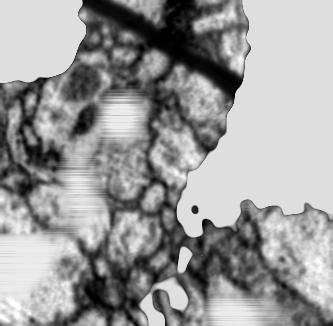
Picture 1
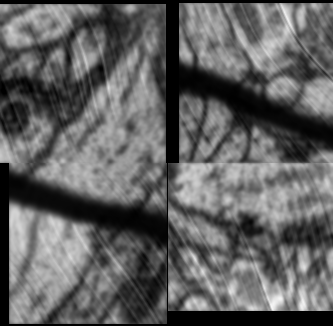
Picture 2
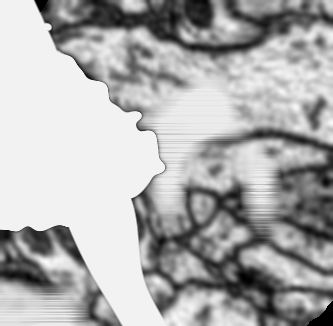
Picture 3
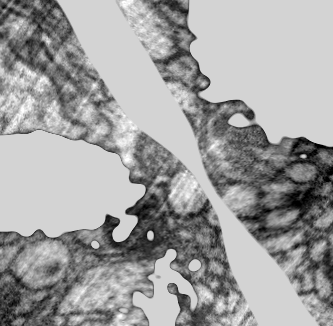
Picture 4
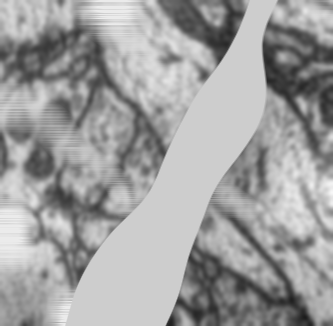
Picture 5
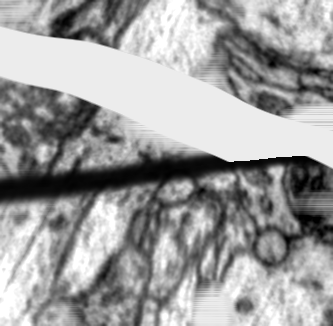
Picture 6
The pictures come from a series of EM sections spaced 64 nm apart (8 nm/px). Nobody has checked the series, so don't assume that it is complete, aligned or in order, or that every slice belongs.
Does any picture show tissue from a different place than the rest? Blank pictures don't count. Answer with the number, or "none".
4

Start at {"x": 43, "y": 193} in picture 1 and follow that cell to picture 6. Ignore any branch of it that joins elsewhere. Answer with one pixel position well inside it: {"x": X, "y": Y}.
{"x": 273, "y": 245}

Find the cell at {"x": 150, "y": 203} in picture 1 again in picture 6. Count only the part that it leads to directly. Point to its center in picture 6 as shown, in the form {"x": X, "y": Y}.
{"x": 178, "y": 186}

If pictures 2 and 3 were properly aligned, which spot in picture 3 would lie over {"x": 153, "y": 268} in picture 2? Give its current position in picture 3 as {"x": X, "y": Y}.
{"x": 316, "y": 215}

